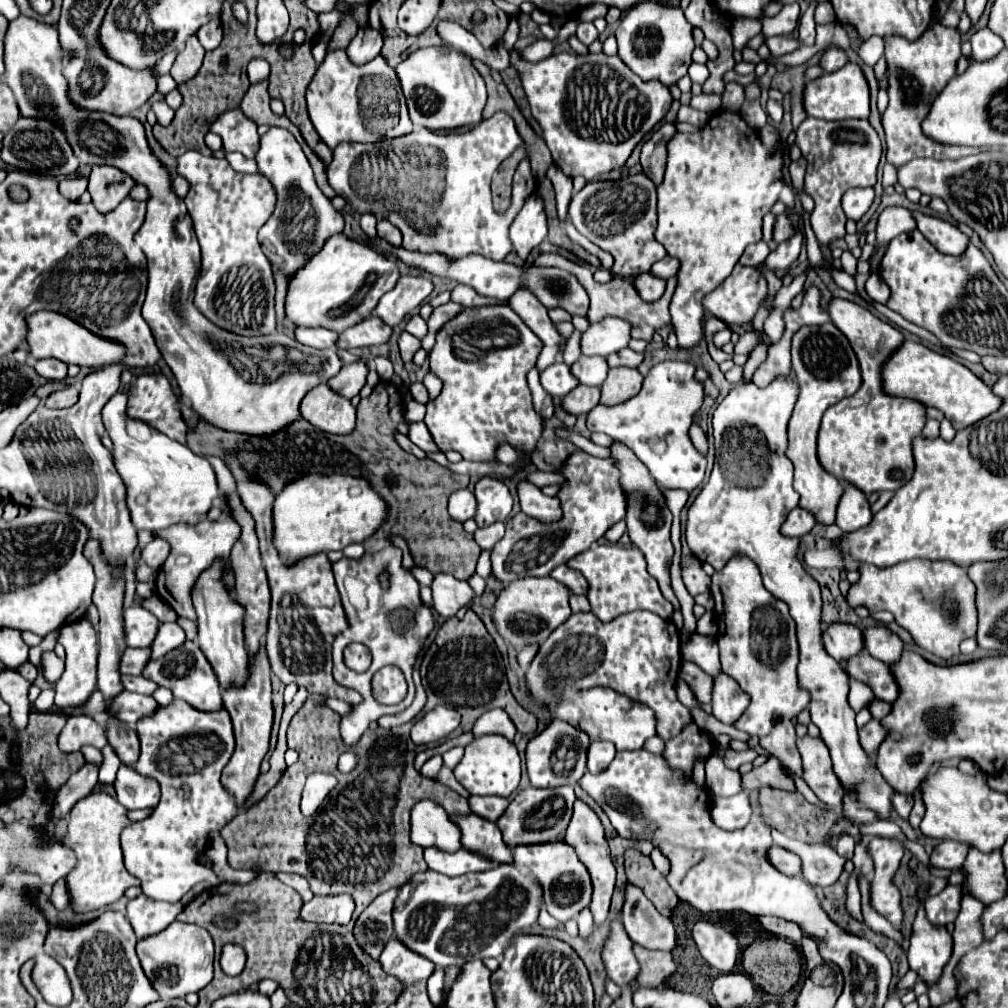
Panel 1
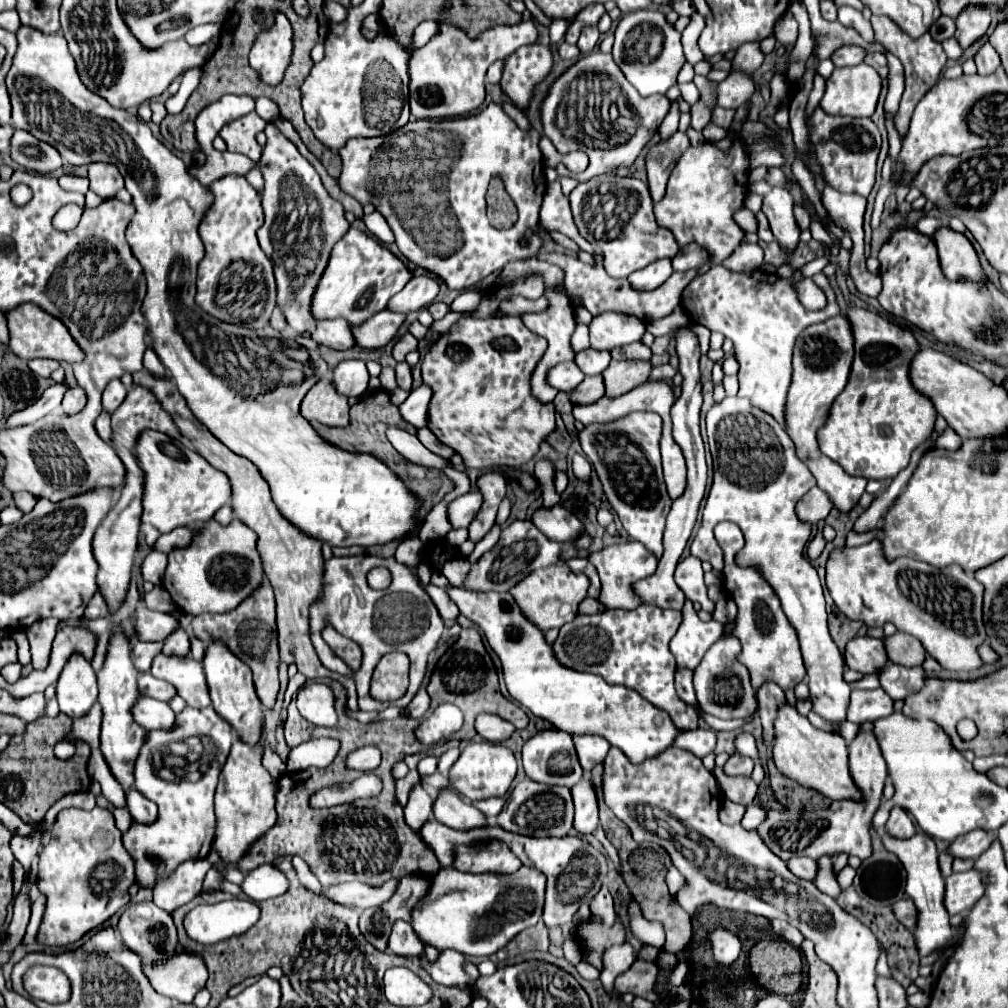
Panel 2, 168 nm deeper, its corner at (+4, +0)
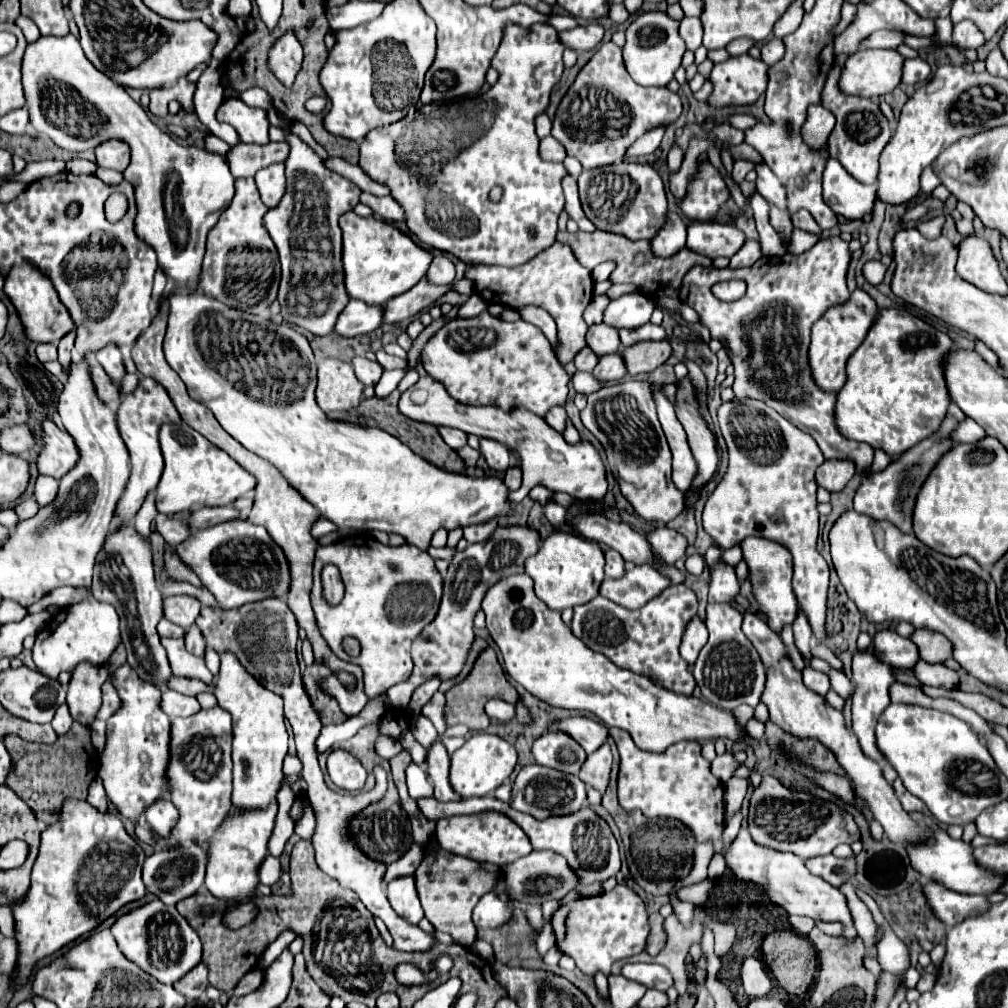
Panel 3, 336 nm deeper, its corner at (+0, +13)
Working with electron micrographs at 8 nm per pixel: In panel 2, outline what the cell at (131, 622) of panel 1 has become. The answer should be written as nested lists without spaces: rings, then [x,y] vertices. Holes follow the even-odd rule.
[[[144,605],[136,607],[134,631],[138,641],[162,641],[178,623],[168,613],[156,613]]]

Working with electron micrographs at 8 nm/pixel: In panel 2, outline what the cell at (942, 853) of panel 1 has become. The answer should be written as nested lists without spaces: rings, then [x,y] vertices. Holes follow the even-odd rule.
[[[970,831],[966,835],[960,835],[958,839],[954,839],[946,853],[954,859],[976,859],[982,851],[986,851],[986,847],[990,847],[990,843],[994,841],[996,837],[992,833],[986,833],[986,831]]]

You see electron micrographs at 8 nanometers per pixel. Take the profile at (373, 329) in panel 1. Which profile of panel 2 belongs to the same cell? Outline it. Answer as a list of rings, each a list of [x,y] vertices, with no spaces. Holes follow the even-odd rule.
[[[384,309],[378,315],[370,317],[366,323],[362,323],[360,327],[354,327],[352,337],[358,347],[380,349],[394,339],[394,335],[398,333],[404,319],[406,319],[404,315]]]

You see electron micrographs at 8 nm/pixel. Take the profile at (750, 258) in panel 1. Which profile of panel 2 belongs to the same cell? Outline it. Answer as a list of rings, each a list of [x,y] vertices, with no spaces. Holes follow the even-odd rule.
[[[742,243],[738,251],[726,259],[726,267],[730,267],[730,271],[754,271],[762,265],[762,261],[764,253],[758,243]]]

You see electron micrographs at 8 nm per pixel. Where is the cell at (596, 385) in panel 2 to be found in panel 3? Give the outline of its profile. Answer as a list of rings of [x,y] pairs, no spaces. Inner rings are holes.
[[[614,352],[614,354],[602,356],[592,374],[600,382],[606,382],[606,380],[622,380],[626,376],[626,364],[622,360],[622,354],[620,352]]]

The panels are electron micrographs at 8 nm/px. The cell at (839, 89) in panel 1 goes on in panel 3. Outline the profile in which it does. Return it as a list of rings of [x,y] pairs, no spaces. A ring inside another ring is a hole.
[[[860,50],[848,58],[840,86],[846,94],[878,98],[902,82],[902,68],[904,56],[898,50]]]

